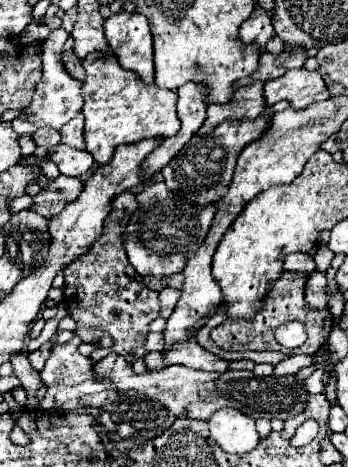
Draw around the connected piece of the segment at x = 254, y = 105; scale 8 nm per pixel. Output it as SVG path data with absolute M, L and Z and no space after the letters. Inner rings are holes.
M252 83L248 87L236 89L228 103L208 105L208 121L204 121L200 133L212 133L220 125L220 121L256 119L260 113L264 113L262 87L264 83Z

